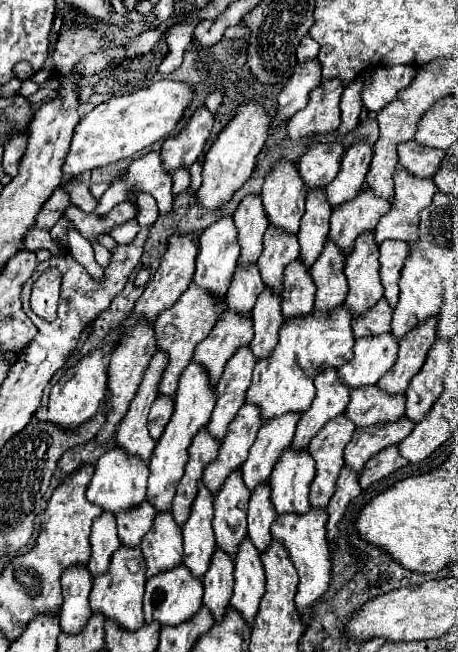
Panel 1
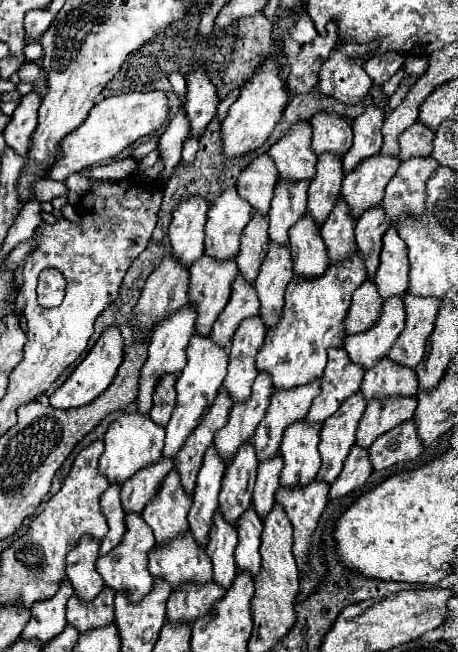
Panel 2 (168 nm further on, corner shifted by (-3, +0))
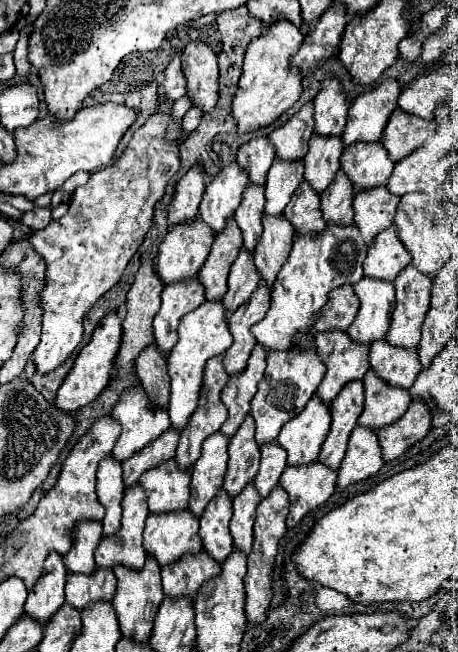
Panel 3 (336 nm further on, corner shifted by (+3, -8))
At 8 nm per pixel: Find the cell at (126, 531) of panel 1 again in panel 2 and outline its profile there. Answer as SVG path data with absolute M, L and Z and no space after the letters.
M160 458L160 462L156 462L152 468L144 468L136 476L132 476L132 480L128 480L120 490L124 512L142 514L142 508L146 508L150 500L154 500L154 496L162 488L162 480L172 468L174 464L170 460Z

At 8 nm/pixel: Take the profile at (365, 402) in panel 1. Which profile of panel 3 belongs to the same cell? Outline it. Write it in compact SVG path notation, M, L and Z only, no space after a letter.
M386 340L370 346L370 368L388 384L410 388L422 370L418 348L392 348Z

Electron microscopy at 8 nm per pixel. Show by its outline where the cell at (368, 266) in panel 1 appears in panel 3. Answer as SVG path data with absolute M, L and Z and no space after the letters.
M386 186L372 188L372 192L356 192L354 222L366 244L372 244L374 236L392 224L398 202L400 196L392 196Z

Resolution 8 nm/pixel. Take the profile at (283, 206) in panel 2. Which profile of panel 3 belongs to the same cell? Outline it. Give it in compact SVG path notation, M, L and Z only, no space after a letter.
M274 160L266 180L264 212L272 216L282 214L302 180L304 180L304 160L296 160L296 164L284 164L282 160Z

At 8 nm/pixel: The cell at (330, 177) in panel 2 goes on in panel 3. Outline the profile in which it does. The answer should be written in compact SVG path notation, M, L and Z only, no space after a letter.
M312 136L308 156L304 156L304 178L316 192L324 192L340 170L340 154L344 150L340 136Z

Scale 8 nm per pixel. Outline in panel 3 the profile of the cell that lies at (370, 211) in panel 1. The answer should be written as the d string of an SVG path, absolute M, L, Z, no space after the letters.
M382 142L352 144L352 148L344 148L340 162L356 190L388 184L394 170L394 162L388 158L388 152L384 152Z

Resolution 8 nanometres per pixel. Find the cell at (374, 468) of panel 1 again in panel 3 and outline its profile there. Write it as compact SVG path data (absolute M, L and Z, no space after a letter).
M412 400L408 412L396 420L396 424L378 430L382 458L386 462L402 456L412 444L422 440L432 430L432 418L428 416L428 406L424 400Z

